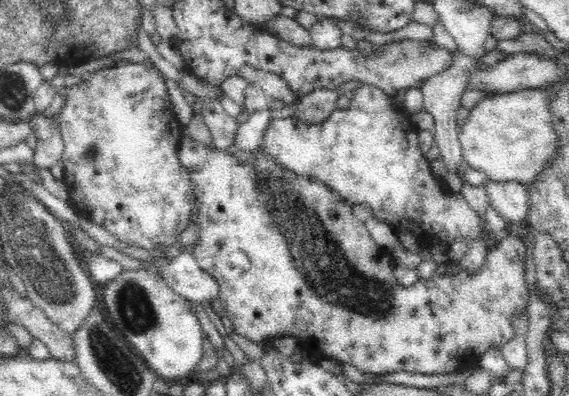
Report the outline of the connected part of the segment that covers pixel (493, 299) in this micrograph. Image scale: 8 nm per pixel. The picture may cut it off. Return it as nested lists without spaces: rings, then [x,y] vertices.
[[[183,135],[177,147],[177,162],[184,169],[188,169],[186,175],[190,175],[189,181],[192,181],[194,195],[196,195],[196,203],[193,203],[194,209],[190,217],[190,223],[198,223],[200,227],[198,241],[194,243],[194,251],[192,251],[194,258],[198,259],[200,269],[219,281],[218,301],[232,322],[233,332],[245,336],[259,346],[264,345],[264,341],[272,342],[275,338],[290,336],[297,338],[301,347],[314,347],[325,358],[334,358],[342,364],[354,365],[363,374],[386,375],[386,373],[408,372],[409,374],[434,375],[455,371],[462,361],[482,356],[491,348],[501,347],[511,341],[515,335],[512,317],[518,317],[527,311],[528,299],[530,299],[529,288],[526,285],[527,248],[520,239],[513,239],[510,236],[504,239],[503,243],[488,252],[484,265],[473,275],[467,275],[462,269],[457,268],[452,276],[447,273],[441,276],[433,275],[430,279],[420,280],[411,287],[403,287],[398,284],[394,276],[395,265],[391,260],[391,251],[375,245],[365,225],[354,217],[353,205],[328,187],[328,184],[311,176],[296,175],[296,172],[280,165],[275,161],[274,156],[266,151],[266,145],[260,145],[256,149],[256,155],[250,163],[240,163],[234,154],[228,155],[226,149],[208,148]]]

